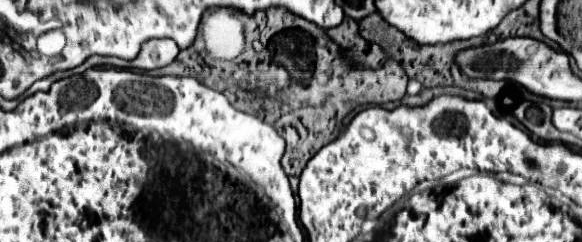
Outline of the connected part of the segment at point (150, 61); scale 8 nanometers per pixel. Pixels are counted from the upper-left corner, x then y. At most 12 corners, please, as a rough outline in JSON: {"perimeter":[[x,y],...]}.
{"perimeter":[[152,39],[136,59],[92,55],[62,77],[90,67],[152,71],[170,65],[180,49],[172,39]]}

